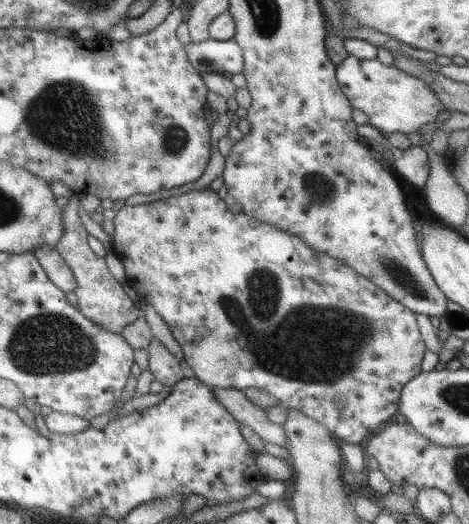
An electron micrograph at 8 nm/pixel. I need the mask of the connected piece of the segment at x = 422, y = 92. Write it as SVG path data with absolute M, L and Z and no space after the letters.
M347 54L335 66L335 76L340 91L348 98L350 105L362 111L368 117L368 124L385 135L392 132L407 135L412 131L419 131L421 125L434 122L437 113L442 110L442 103L424 81L396 69L393 65L385 65L378 58L358 59Z

